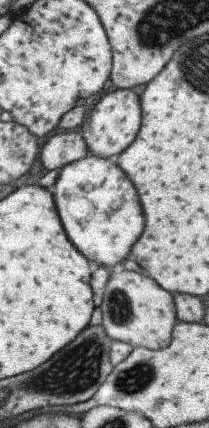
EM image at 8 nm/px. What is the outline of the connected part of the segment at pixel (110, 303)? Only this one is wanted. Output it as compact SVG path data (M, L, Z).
M122 266L110 268L100 310L103 334L112 342L123 342L133 348L167 348L173 325L177 321L172 293L161 288L151 277L128 271Z

